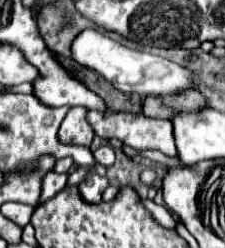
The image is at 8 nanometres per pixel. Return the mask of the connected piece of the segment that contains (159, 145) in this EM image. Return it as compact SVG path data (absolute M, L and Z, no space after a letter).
M89 111L87 119L101 139L115 137L139 153L155 149L169 157L177 157L171 121L157 121L145 115L129 115L115 111Z

